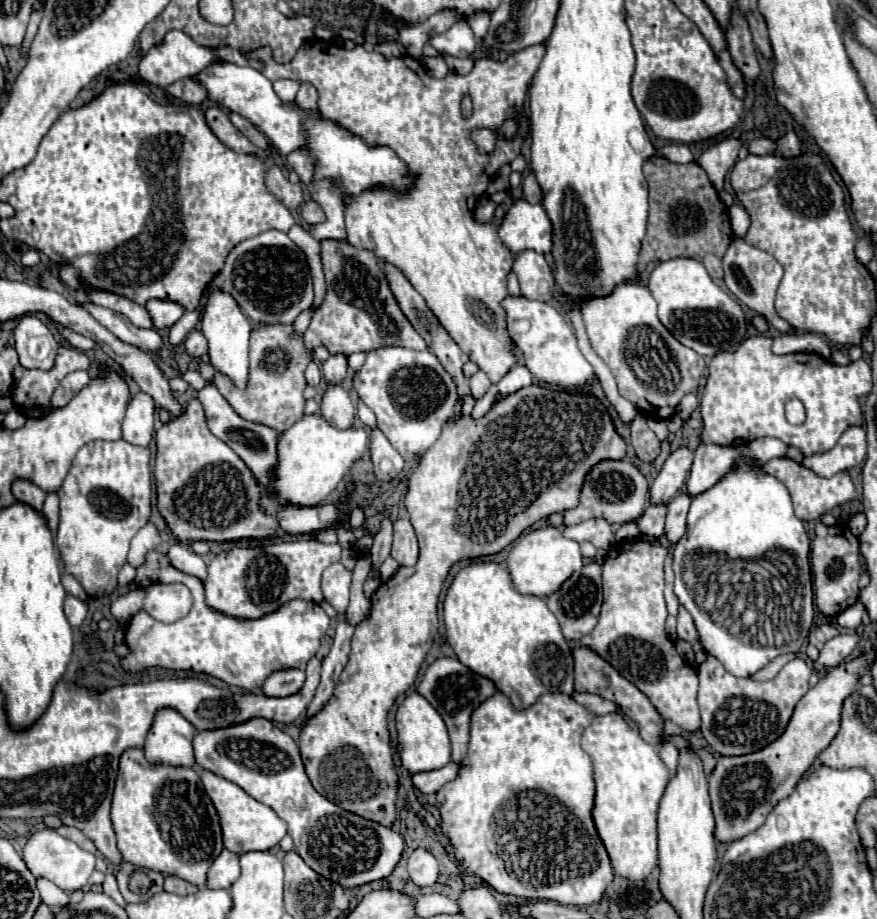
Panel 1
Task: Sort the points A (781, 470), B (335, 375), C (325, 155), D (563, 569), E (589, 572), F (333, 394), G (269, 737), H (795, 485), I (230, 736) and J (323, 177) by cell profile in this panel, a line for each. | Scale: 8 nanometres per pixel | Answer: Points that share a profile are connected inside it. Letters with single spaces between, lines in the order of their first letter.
A H
B
C J
D
E
F
G I

